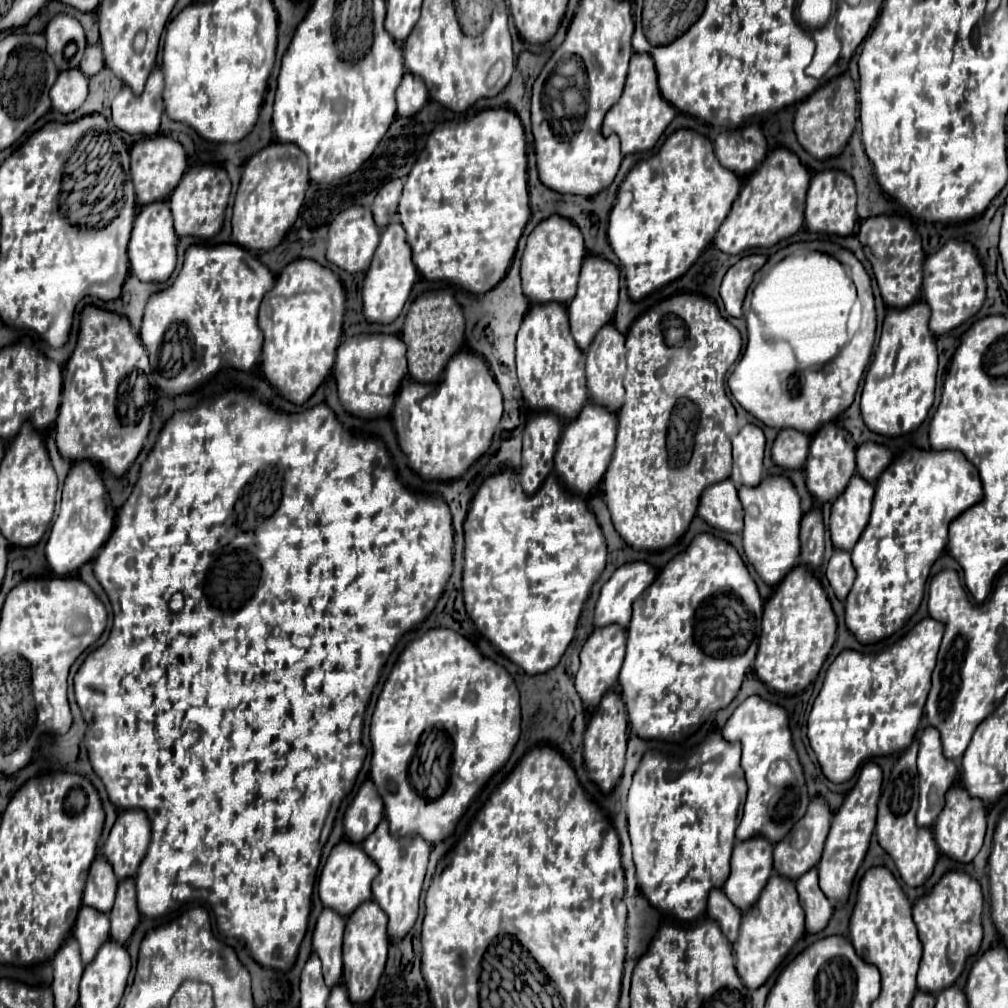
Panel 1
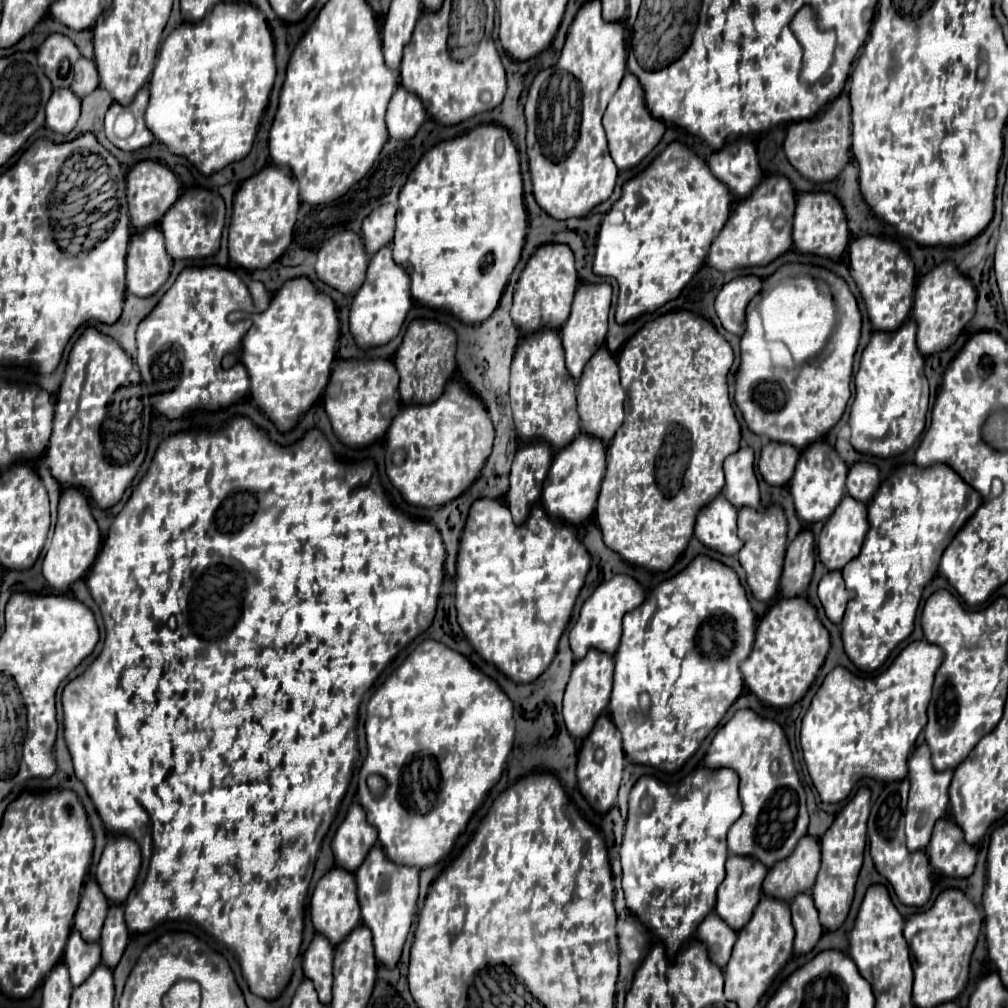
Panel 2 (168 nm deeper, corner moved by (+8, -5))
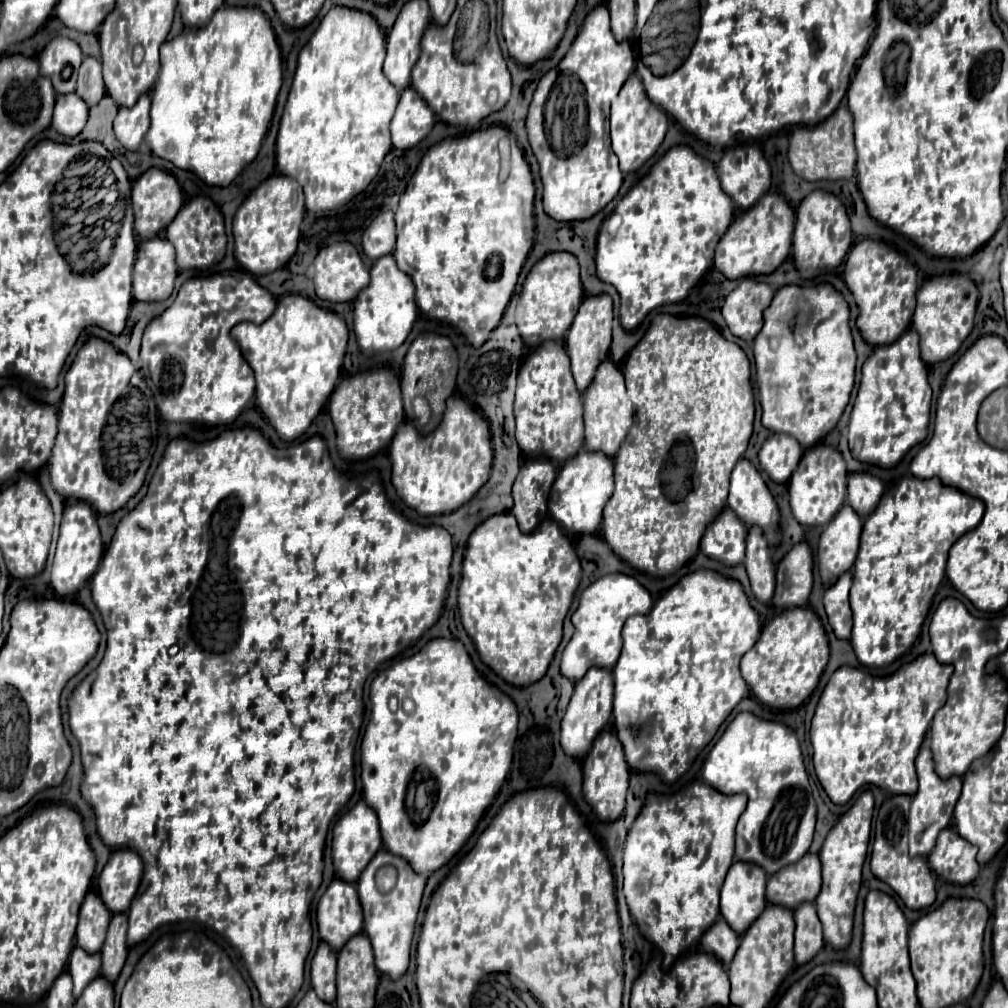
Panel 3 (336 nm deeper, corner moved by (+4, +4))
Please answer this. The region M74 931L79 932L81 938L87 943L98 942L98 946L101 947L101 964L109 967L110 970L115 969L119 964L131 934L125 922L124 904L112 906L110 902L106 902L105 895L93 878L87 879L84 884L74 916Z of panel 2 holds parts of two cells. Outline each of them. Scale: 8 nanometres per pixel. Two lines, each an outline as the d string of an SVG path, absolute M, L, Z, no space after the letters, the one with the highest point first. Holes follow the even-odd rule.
M87 879L74 916L74 931L79 932L81 938L87 943L100 941L110 905L110 902L106 902L105 895L98 888L95 879Z
M124 904L109 906L98 946L101 947L101 964L115 969L127 944L131 932L128 931L124 916Z

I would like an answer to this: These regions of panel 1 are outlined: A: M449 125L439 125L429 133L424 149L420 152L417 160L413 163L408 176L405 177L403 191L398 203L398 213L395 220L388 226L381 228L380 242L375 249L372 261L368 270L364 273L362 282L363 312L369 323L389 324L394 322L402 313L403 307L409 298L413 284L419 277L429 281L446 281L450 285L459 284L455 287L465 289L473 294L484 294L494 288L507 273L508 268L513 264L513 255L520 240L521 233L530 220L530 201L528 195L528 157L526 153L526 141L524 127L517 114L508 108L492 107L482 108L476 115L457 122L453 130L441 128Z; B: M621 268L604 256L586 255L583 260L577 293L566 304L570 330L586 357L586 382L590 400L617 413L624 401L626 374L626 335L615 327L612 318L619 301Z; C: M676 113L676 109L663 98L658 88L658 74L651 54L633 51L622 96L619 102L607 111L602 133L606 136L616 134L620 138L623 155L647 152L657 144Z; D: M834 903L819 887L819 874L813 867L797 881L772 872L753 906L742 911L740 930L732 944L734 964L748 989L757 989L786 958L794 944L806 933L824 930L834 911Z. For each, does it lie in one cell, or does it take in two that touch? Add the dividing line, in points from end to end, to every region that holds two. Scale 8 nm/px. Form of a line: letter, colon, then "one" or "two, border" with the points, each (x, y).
A: two, border (396, 219), (405, 232), (405, 239), (411, 251), (411, 259), (419, 276)
B: two, border (611, 321), (608, 321), (593, 336), (585, 349), (585, 353)
C: one
D: two, border (795, 881), (794, 886), (797, 898), (804, 913), (806, 932)

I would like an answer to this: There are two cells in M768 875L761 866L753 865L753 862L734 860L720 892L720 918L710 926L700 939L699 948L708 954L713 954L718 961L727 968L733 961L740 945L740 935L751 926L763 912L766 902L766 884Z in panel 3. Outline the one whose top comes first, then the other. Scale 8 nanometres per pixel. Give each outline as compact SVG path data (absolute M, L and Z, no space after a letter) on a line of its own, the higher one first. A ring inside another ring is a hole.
M734 860L733 865L729 868L720 892L720 915L737 934L743 935L766 908L768 904L766 902L767 879L765 869L753 865L753 862Z
M720 916L701 937L699 948L713 954L727 968L739 945L740 935Z

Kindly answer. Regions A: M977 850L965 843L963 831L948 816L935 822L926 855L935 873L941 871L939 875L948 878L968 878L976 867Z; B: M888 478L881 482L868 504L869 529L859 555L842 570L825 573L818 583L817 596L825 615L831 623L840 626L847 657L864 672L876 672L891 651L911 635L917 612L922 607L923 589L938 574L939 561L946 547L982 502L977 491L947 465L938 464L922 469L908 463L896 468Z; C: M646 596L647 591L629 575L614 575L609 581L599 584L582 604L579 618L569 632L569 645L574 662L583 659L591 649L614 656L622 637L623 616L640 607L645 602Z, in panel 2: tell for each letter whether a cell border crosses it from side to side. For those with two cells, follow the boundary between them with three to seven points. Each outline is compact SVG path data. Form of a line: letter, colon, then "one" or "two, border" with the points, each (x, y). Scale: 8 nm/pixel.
A: one
B: two, border (842, 570), (841, 575), (846, 591), (849, 594), (849, 599), (846, 603), (840, 625)
C: one

